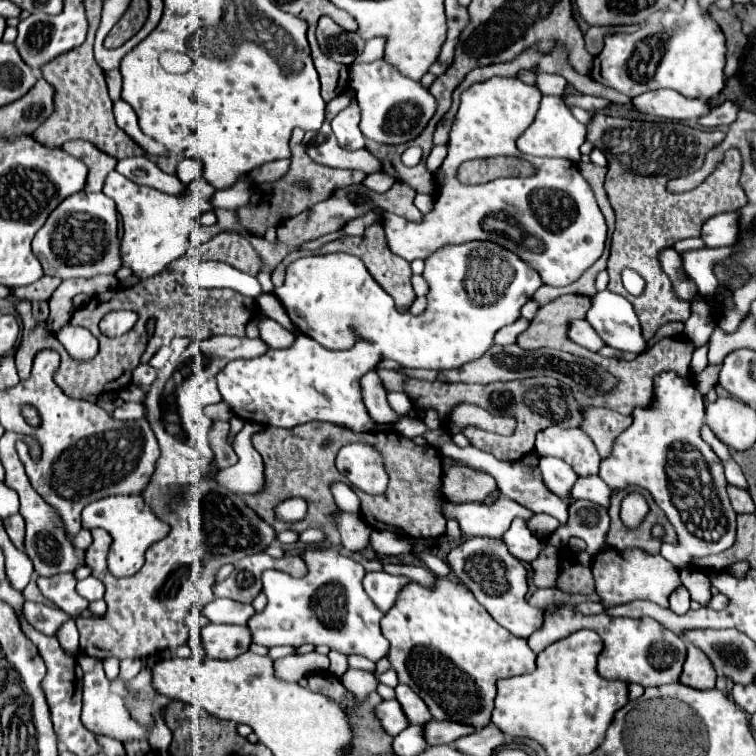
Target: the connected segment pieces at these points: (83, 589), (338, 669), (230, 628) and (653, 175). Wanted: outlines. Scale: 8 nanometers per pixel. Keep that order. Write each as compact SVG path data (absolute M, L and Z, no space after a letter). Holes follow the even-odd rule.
M86 577L82 581L76 583L76 591L86 599L86 601L96 601L96 599L102 599L104 595L104 585L94 579L94 577Z
M330 651L328 653L328 659L330 659L330 671L336 675L336 677L340 677L348 667L346 667L346 655L340 655L340 653L336 653L336 651Z
M208 623L202 631L202 645L206 657L236 659L250 647L250 631L240 625L214 625Z
M596 113L588 123L586 141L600 149L608 159L606 193L616 213L616 229L612 233L610 257L606 267L610 275L608 289L624 295L632 303L640 319L642 335L646 339L650 339L660 325L668 321L684 323L690 317L690 303L678 301L674 297L670 279L660 267L658 251L664 247L672 247L678 239L698 237L702 221L710 219L712 215L736 211L738 207L746 205L744 189L738 183L738 149L726 151L716 169L692 191L670 193L666 189L666 183L670 179L678 179L700 169L706 153L720 145L722 139L724 131L698 131L678 121L630 121ZM626 267L634 269L646 281L646 287L638 297L632 297L622 287L620 275Z

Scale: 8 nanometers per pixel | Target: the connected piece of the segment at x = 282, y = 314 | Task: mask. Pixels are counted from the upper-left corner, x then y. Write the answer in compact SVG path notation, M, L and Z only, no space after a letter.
M260 293L260 295L256 297L256 305L260 307L260 311L262 311L264 315L272 317L272 319L278 321L282 327L286 327L286 329L292 331L292 333L298 333L298 331L294 329L294 323L290 321L290 317L286 317L286 311L284 311L282 303L280 303L272 293Z

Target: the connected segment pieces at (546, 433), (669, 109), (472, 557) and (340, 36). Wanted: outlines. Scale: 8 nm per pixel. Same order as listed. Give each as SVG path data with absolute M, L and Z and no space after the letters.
M550 425L538 431L536 451L566 461L576 475L596 475L600 455L590 437L580 429L564 429Z
M670 89L648 91L638 97L632 97L632 105L638 113L654 115L662 119L678 119L678 121L698 119L702 113L710 109L706 101L688 99L682 97L678 91L670 91Z
M476 537L448 553L448 565L456 573L456 577L472 591L478 603L516 637L528 639L532 633L542 629L544 613L526 603L526 567L508 551L502 539Z
M330 17L318 19L316 39L318 39L322 53L342 65L350 65L364 47L364 41L356 33L344 31Z

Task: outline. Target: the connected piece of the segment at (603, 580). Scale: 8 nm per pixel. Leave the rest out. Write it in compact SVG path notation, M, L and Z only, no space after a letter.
M612 547L602 549L592 561L592 575L596 593L604 607L616 607L630 601L652 601L660 607L670 607L668 597L680 585L680 571L660 555L650 555L642 549L616 551Z

